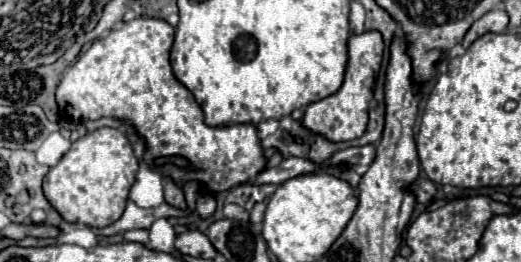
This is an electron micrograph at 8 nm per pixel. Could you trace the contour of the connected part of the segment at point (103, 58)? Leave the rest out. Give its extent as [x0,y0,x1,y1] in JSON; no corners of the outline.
[57,18,265,192]

